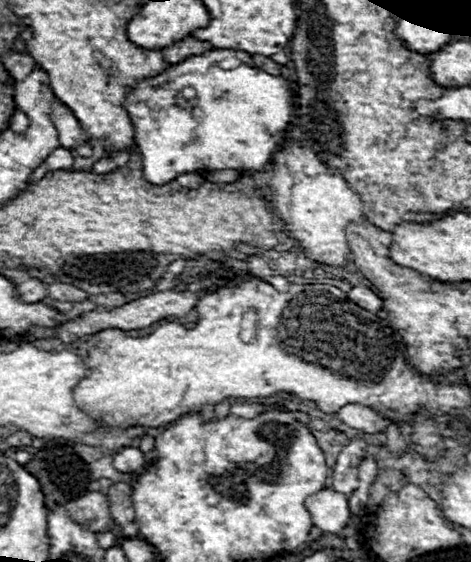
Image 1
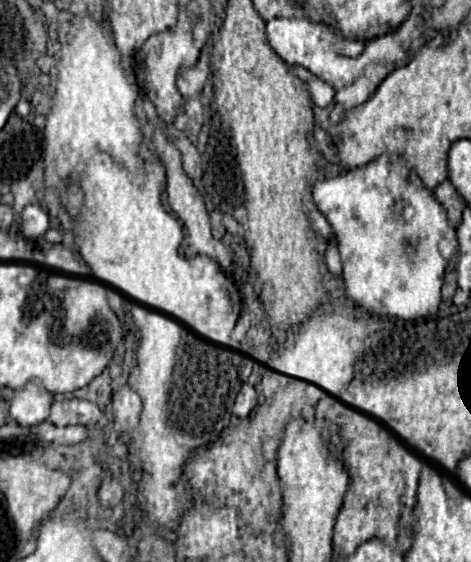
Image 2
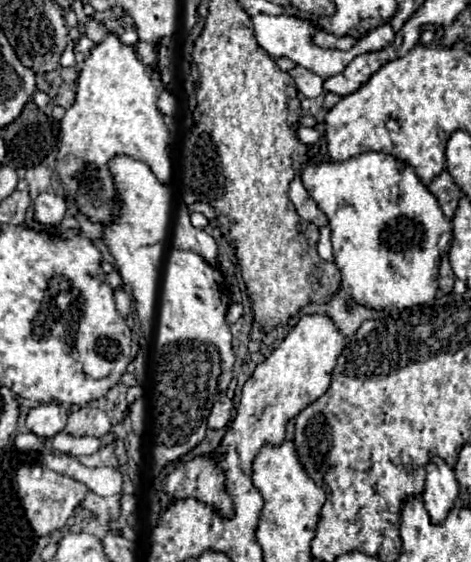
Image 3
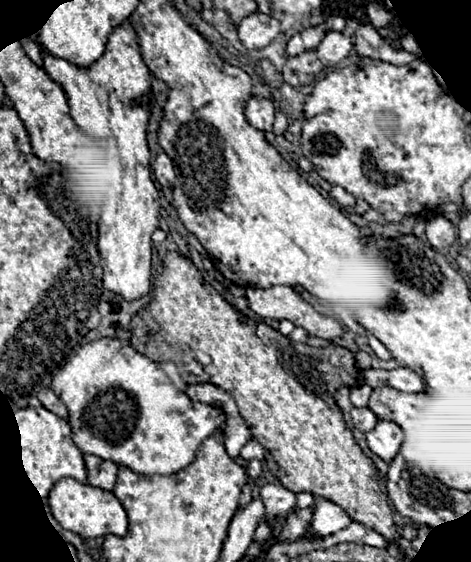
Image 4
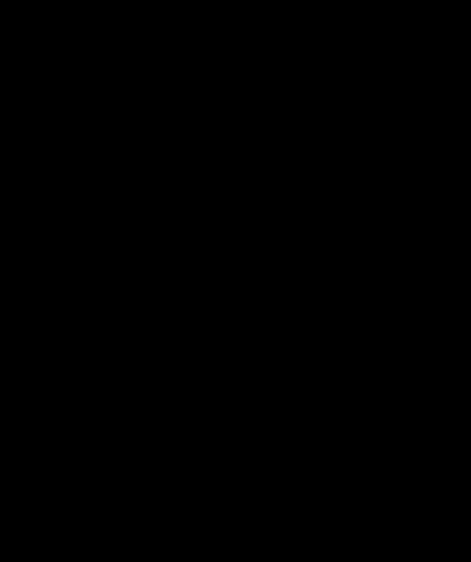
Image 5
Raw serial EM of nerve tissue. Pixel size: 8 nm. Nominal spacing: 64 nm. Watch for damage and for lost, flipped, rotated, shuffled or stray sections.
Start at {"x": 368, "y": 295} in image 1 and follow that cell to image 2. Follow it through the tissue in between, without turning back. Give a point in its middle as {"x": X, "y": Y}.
{"x": 247, "y": 400}

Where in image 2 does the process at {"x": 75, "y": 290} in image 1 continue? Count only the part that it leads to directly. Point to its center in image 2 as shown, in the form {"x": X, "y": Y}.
{"x": 194, "y": 110}

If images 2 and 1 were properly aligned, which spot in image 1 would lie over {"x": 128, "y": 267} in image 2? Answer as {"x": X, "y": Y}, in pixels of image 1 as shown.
{"x": 192, "y": 378}

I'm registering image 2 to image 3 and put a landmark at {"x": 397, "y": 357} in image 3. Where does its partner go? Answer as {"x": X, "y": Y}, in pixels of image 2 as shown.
{"x": 402, "y": 369}

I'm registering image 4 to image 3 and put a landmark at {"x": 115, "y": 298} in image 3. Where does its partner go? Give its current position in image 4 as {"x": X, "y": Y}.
{"x": 342, "y": 191}

